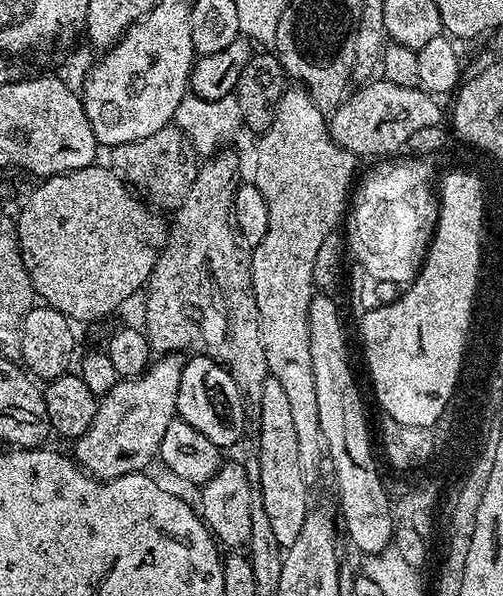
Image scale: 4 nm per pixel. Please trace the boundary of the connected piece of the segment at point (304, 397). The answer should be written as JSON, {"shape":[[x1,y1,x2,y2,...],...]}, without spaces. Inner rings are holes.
{"shape":[[301,86,286,87,285,92,281,95,281,101,277,107,275,118,271,122,271,126,266,132,260,133,257,144,257,161,253,164,252,183,257,185,259,194,263,194,263,202,267,202,267,234,263,234,263,238,258,244,252,245,251,255,253,261,253,286,255,302,258,303,258,314,261,316,261,330,263,349,267,358,267,366,269,367,269,375,272,379,279,382,279,386,283,386,283,391,287,393,287,399,291,405,291,415,295,425,295,438,299,441,299,474,301,475,302,485,309,486,313,484,321,476,321,463,324,465,327,460,325,451,325,439,321,433,319,426,319,401,314,398,315,394,315,370,311,370,311,334,309,333,309,307,315,295,315,285,313,283,313,271,315,270,315,254,319,254,319,246,323,246,323,238,327,238,334,230,342,223,343,217,346,215,347,205,351,200,351,193,355,188,355,179,353,175,357,172,358,157,353,153,343,150,339,147,332,136,329,135,329,126,327,123,326,113,319,110,319,106,315,106,315,102,311,102,309,93]]}

